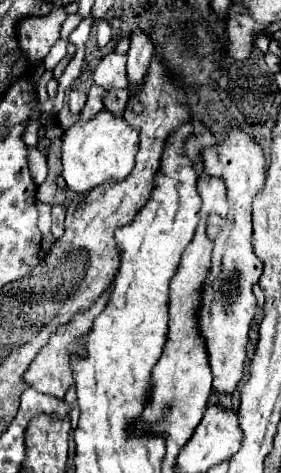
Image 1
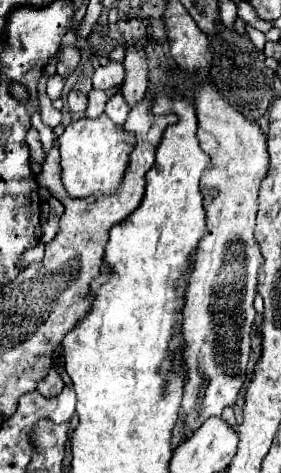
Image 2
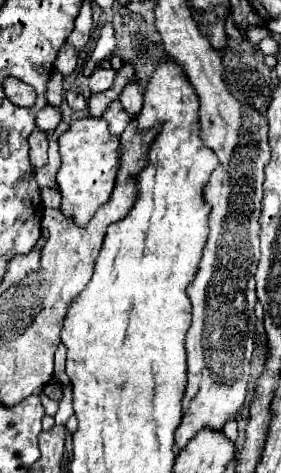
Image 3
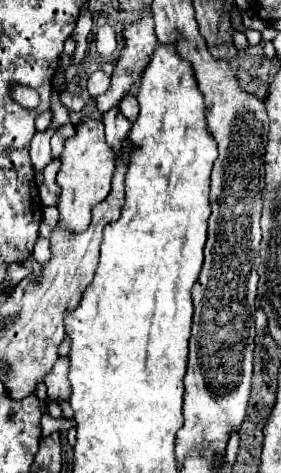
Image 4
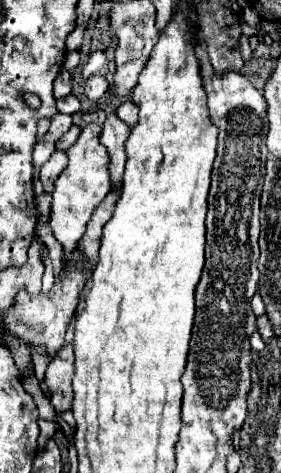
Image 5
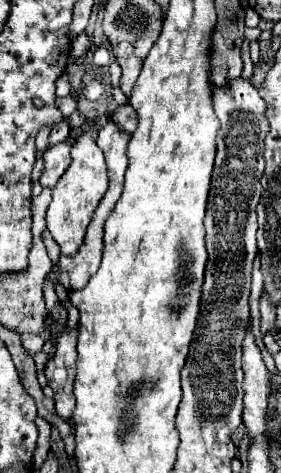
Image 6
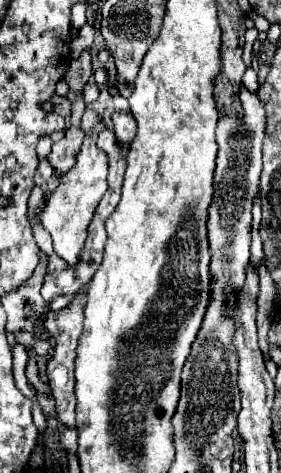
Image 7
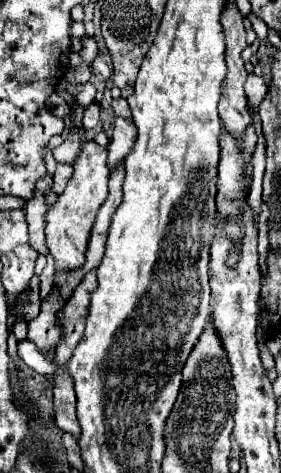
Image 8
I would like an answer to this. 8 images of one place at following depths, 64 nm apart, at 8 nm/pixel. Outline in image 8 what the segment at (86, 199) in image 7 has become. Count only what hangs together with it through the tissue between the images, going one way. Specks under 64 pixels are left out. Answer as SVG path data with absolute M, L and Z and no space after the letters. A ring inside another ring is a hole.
M94 140L84 142L82 152L74 162L74 174L66 186L66 190L58 196L58 202L50 206L46 220L46 246L56 262L56 272L72 272L80 270L86 260L86 250L92 234L92 226L102 202L108 198L108 166L106 166L108 150L98 146Z

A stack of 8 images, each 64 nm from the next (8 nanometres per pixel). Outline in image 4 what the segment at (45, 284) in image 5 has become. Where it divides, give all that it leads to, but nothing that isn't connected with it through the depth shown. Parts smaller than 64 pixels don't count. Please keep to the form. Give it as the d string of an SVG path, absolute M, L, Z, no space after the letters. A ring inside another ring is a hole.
M38 237L33 248L33 254L38 262L48 262L51 258L50 242L43 237Z

